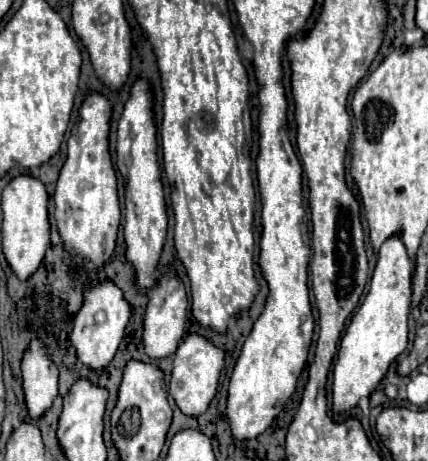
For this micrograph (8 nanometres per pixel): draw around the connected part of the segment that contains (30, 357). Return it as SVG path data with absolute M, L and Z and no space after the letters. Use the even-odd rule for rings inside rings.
M32 339L22 359L24 395L30 417L42 417L58 395L58 367L40 339Z

